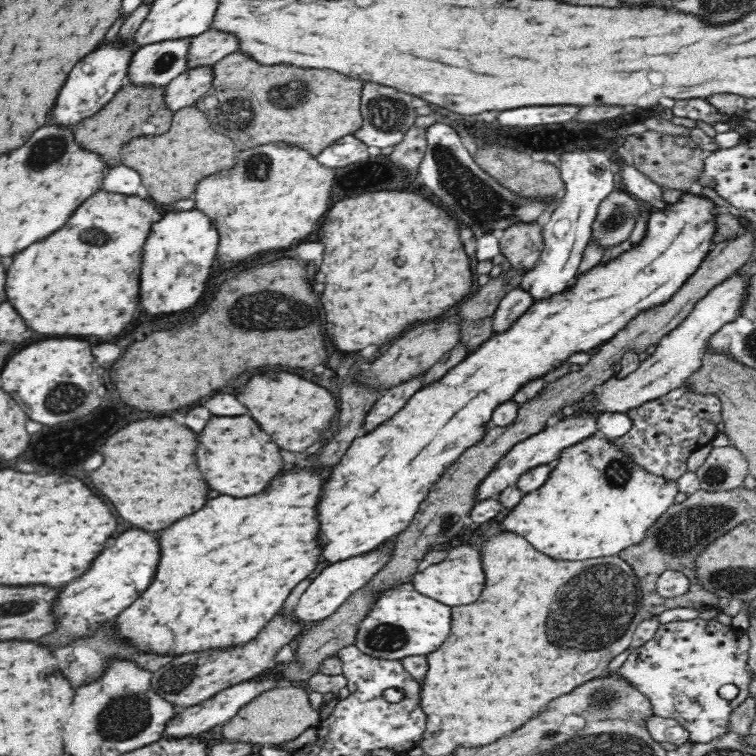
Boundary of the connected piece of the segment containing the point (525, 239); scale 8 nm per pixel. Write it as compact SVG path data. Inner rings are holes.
M518 222L499 233L499 247L514 269L530 271L540 258L544 243L542 226Z

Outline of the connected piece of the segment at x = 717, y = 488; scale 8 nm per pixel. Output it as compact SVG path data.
M732 445L714 447L695 473L699 489L706 492L726 492L743 487L749 474L746 457Z

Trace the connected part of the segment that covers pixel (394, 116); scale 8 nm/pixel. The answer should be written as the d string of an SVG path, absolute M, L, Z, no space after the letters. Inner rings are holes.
M364 84L361 100L363 125L353 135L369 147L375 146L388 152L400 144L409 128L414 126L417 117L416 108L412 106L412 96L406 92L398 92L380 84Z

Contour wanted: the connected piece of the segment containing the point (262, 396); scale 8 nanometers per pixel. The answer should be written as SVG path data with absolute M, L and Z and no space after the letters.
M268 372L250 378L238 394L238 400L248 408L250 416L262 426L262 430L268 432L280 448L290 452L304 452L320 440L326 422L338 412L336 398L326 388L288 372Z

